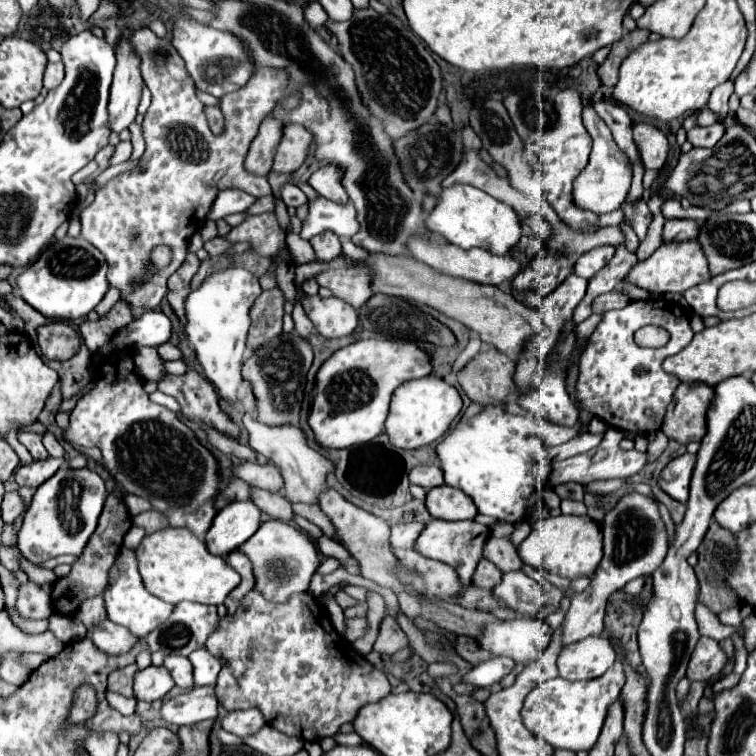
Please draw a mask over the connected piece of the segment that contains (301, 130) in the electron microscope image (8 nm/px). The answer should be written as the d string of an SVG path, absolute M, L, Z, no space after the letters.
M296 123L286 125L282 141L274 155L272 171L292 173L292 171L300 169L300 165L308 157L308 149L312 143L314 143L314 135L310 135L310 131L306 131L306 127L296 125Z

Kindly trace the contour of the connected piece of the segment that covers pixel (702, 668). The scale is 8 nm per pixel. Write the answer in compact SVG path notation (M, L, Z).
M700 637L700 641L692 653L692 659L688 663L686 677L690 681L706 681L706 679L718 675L722 671L722 667L726 665L726 661L728 661L728 657L716 639Z

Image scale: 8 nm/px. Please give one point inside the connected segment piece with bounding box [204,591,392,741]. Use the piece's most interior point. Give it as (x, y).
(282, 659)

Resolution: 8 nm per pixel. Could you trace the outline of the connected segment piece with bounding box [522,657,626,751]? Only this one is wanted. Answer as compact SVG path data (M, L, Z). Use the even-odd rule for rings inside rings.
M618 657L614 667L600 675L598 679L570 683L562 677L540 683L530 691L522 707L522 723L540 739L546 739L554 749L570 749L570 751L588 751L604 725L608 707L618 699L622 691L622 683L626 683L624 665Z

